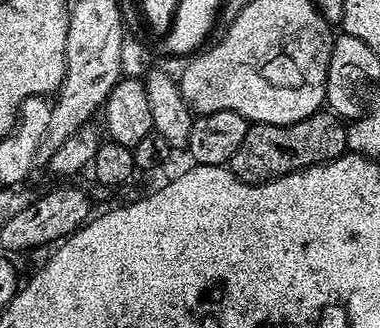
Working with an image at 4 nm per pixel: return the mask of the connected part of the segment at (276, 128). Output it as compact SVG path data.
M319 111L289 125L249 124L246 139L242 139L242 147L234 151L230 168L232 174L247 185L261 185L263 181L273 181L276 177L284 177L299 169L309 169L312 165L323 165L325 161L333 161L341 157L348 149L348 131L345 122L331 111Z

